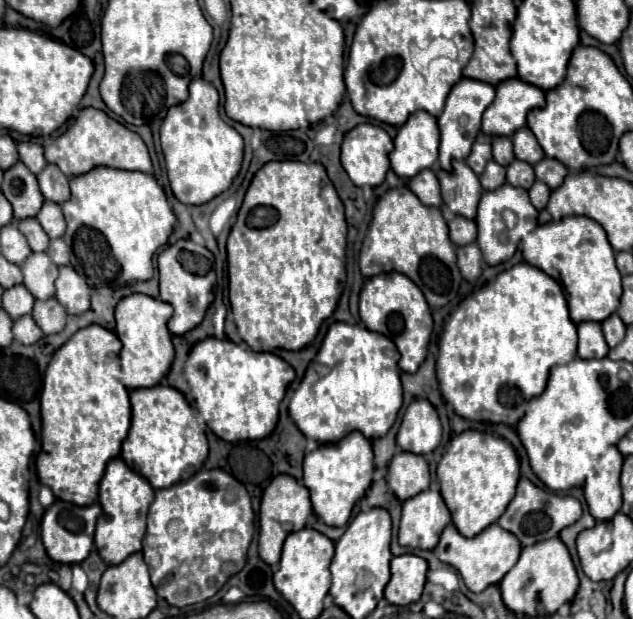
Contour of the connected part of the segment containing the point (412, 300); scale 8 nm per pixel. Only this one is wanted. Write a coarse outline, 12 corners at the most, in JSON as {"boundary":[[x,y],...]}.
{"boundary":[[400,272],[368,278],[360,318],[396,344],[398,366],[426,358],[432,314]]}

